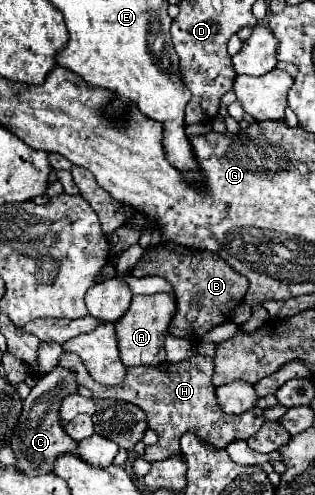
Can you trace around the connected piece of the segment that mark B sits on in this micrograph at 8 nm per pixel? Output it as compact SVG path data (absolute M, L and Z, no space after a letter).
M148 247L134 265L132 275L134 277L150 277L158 275L164 277L176 295L178 311L172 319L172 333L174 337L182 337L186 341L196 341L200 343L204 333L208 333L212 327L224 323L230 319L234 307L242 303L246 291L248 291L248 279L240 273L236 273L224 259L210 251L198 251L192 249L194 253L180 253L170 247Z

